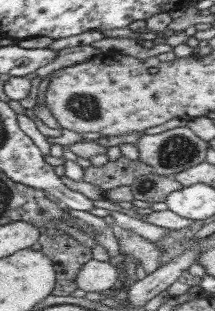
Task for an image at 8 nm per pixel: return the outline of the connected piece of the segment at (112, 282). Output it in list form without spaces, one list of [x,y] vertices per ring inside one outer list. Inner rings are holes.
[[[91,258],[84,263],[76,278],[77,288],[85,292],[100,292],[107,294],[116,288],[121,269],[109,261],[98,261]]]

